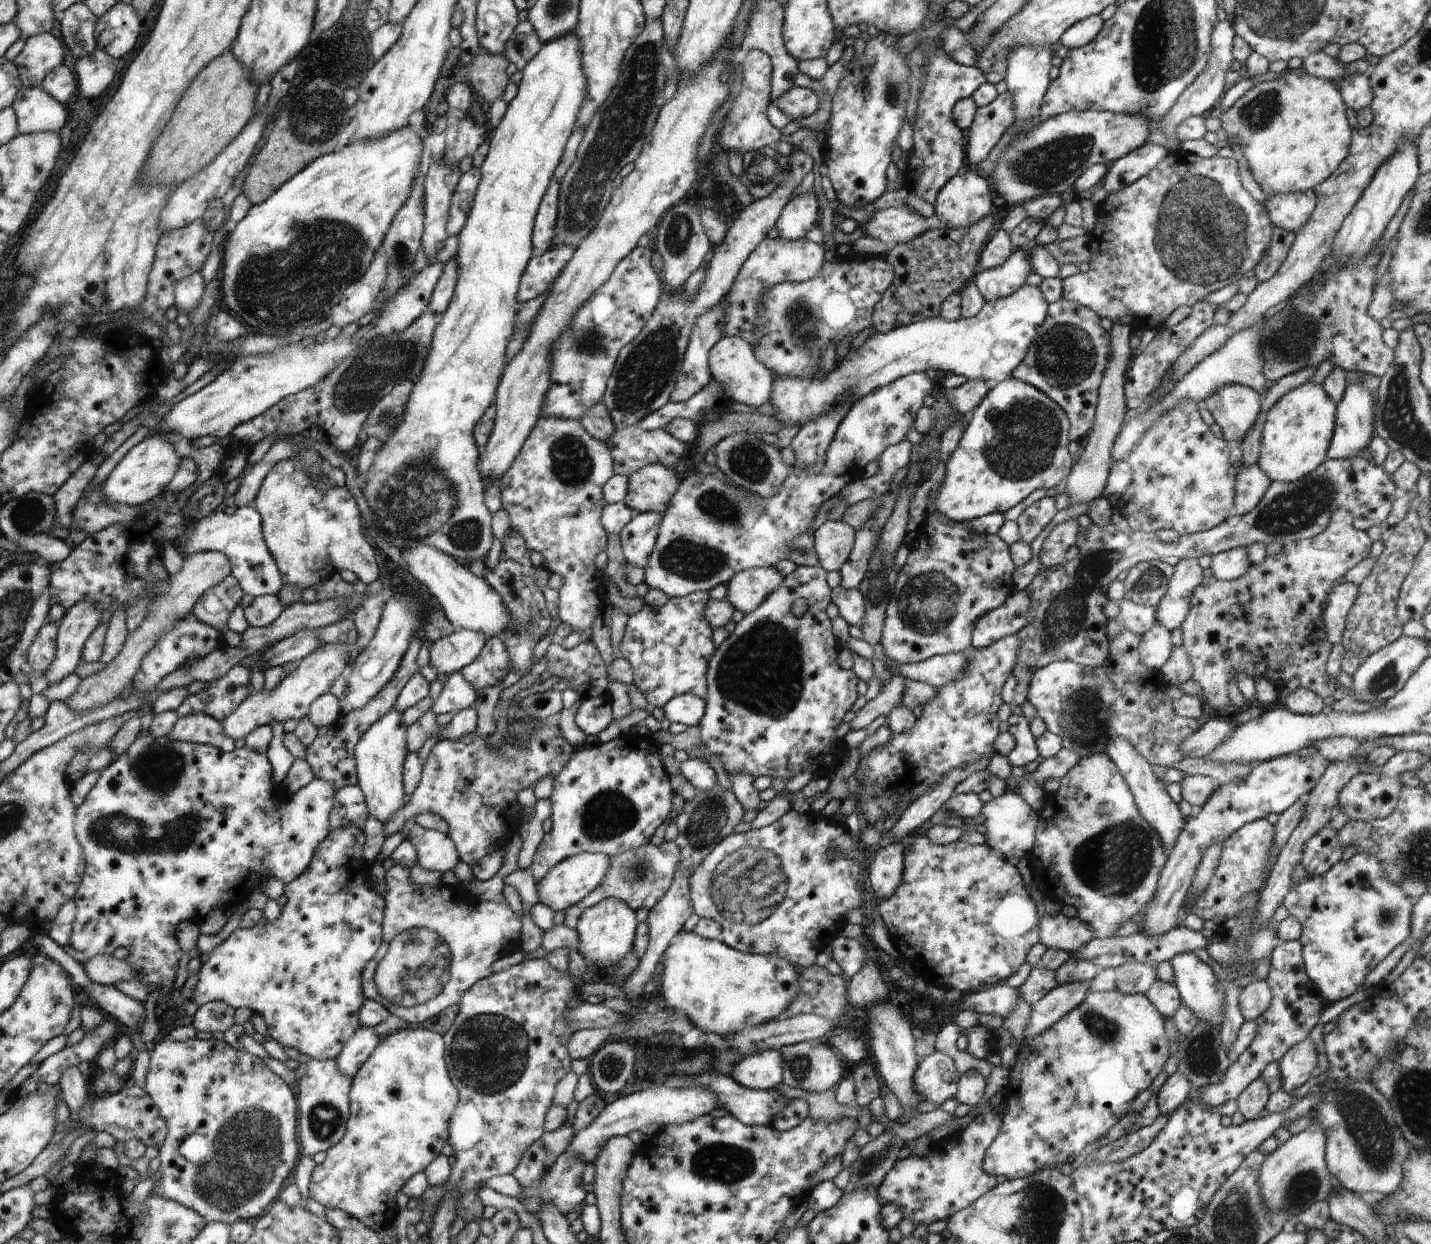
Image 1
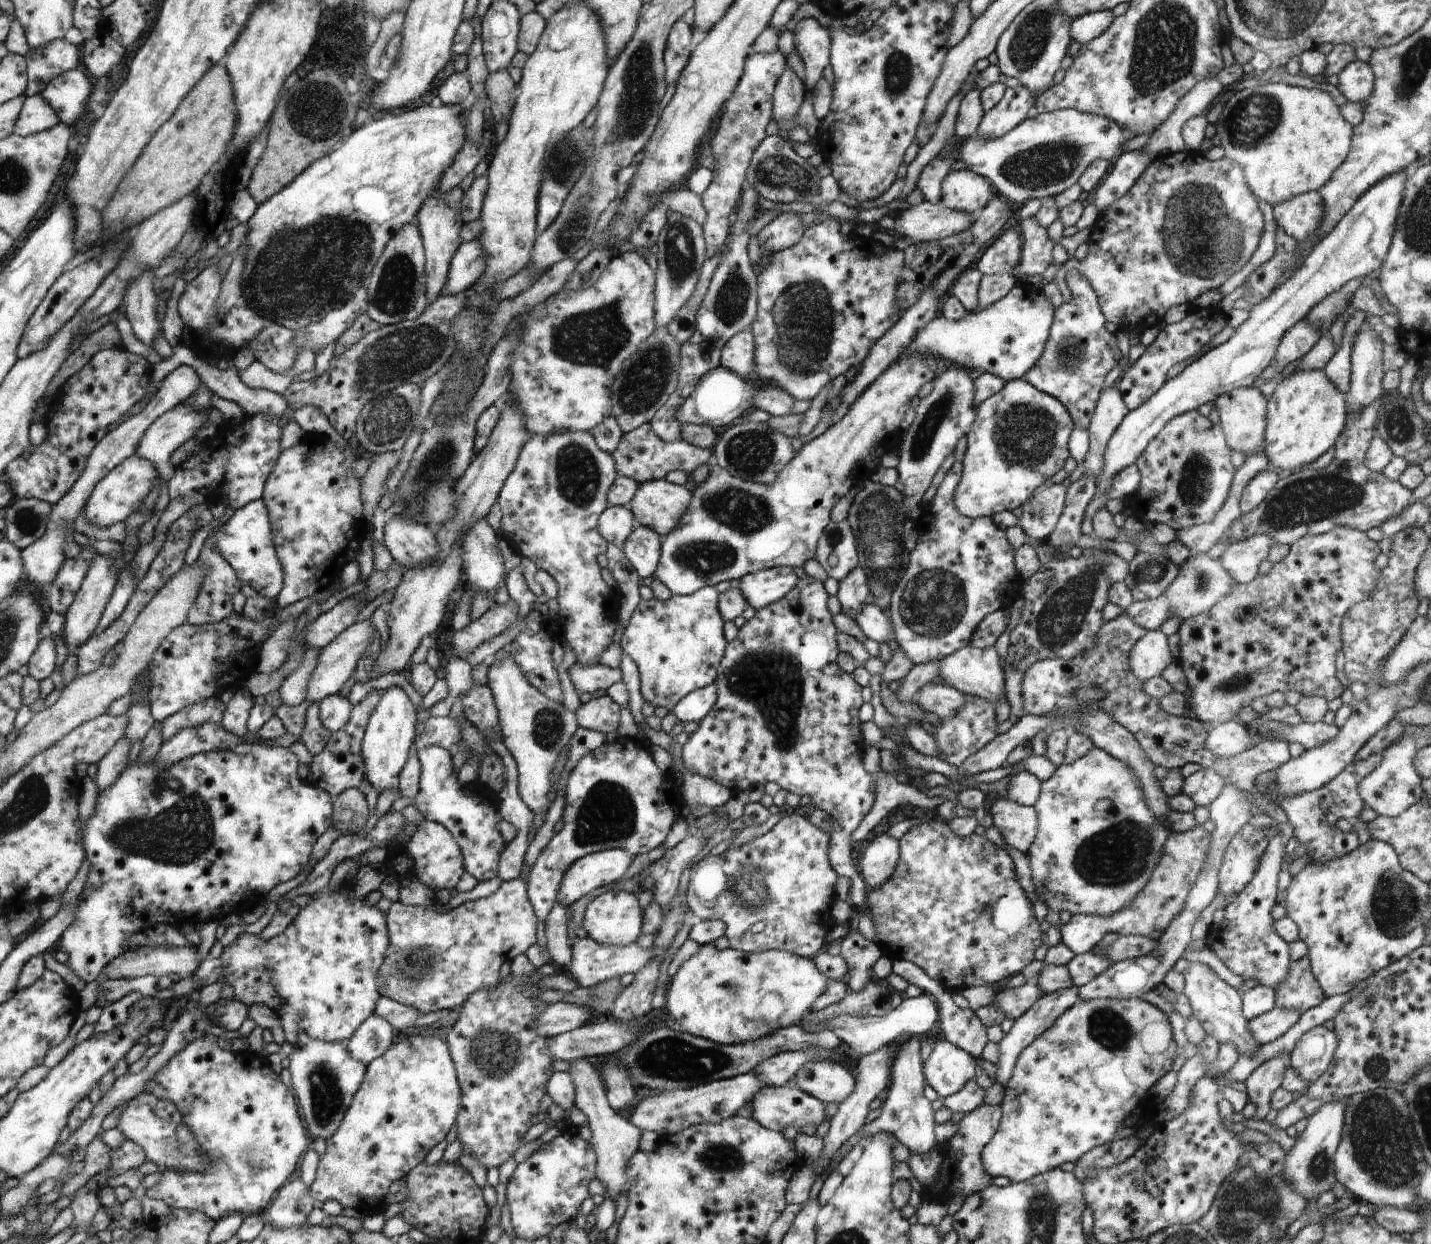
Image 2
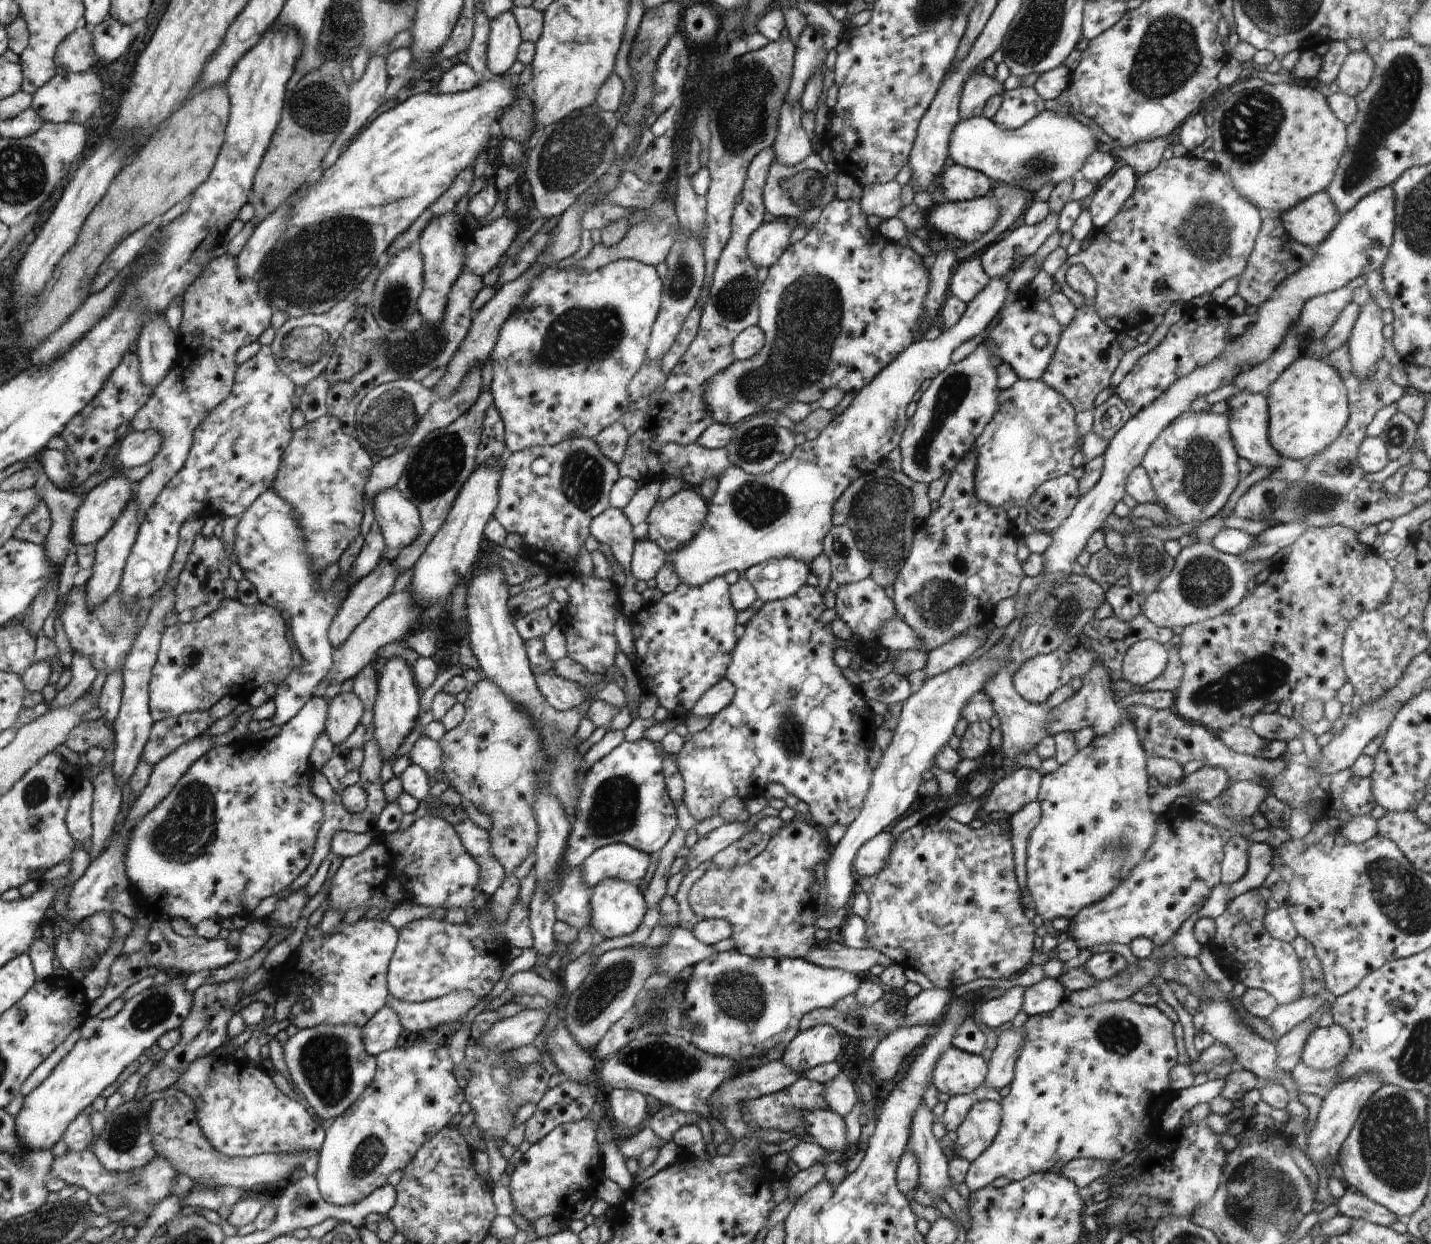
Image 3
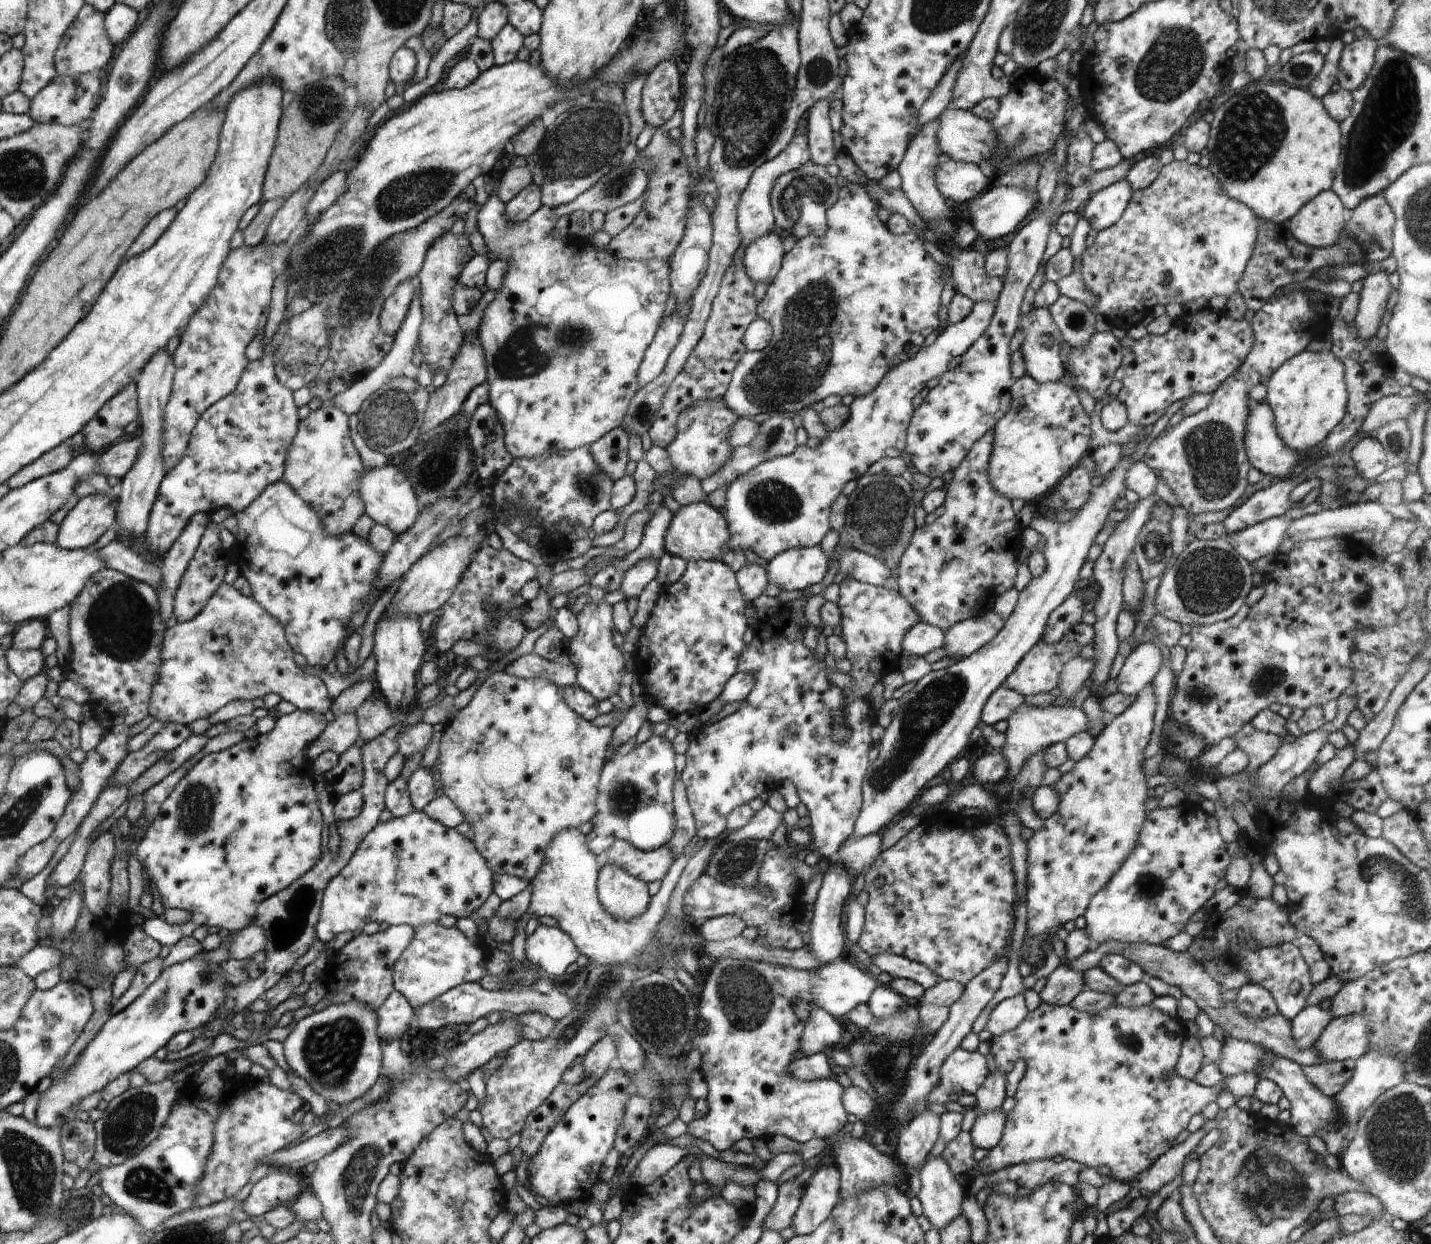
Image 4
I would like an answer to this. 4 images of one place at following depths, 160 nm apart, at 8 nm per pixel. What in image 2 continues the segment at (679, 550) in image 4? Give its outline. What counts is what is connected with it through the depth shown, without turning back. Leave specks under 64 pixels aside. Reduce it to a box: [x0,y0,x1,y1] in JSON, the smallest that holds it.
[628,479,691,538]

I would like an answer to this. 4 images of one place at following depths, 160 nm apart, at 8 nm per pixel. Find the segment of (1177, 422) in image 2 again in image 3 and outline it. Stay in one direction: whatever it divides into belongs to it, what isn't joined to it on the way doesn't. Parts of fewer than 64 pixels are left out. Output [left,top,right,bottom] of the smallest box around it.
[1141,409,1242,524]

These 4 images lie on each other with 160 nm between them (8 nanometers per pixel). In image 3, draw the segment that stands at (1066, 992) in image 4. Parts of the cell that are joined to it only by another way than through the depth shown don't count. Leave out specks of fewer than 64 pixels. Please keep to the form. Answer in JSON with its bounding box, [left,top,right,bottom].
[1021,977,1067,1016]

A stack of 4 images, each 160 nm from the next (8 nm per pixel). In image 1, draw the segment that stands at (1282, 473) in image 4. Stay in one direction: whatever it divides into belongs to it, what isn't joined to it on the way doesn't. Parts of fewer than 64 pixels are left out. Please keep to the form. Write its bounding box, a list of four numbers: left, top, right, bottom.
[1200,384,1261,444]

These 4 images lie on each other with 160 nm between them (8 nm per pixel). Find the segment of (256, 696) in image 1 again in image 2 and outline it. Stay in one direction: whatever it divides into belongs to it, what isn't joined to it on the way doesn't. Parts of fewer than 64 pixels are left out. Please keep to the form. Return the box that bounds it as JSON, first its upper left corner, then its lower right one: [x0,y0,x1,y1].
[305,620,376,703]

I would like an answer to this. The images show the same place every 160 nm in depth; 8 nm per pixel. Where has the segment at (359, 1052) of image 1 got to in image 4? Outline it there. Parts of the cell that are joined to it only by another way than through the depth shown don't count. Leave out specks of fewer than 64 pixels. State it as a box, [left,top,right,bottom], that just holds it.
[375,991,415,1041]

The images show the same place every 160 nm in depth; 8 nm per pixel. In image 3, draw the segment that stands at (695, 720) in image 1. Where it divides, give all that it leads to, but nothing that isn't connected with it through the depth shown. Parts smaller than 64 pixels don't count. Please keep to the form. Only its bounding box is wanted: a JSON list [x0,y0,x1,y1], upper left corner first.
[690,678,735,716]

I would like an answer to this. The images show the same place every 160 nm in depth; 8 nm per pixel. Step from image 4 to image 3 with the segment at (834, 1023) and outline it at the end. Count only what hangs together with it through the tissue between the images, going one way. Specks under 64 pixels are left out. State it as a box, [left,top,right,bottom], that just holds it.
[780,1025,842,1073]

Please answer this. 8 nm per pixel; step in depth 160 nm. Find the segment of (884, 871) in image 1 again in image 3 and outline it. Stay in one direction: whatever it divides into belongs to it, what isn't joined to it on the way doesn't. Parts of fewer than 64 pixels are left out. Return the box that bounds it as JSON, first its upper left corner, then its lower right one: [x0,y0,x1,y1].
[853,829,895,877]

